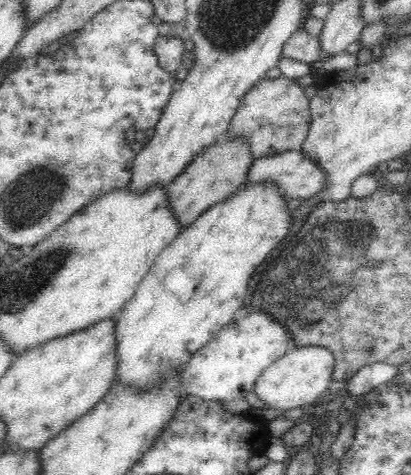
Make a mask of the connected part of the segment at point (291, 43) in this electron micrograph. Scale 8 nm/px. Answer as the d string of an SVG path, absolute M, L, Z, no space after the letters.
M303 29L297 30L285 41L281 52L281 59L293 59L309 65L322 59L319 38L307 34Z

